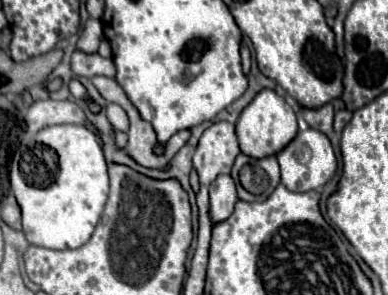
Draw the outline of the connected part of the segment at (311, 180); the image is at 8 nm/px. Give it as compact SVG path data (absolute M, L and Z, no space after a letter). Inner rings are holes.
M316 129L300 131L294 137L294 141L286 149L282 149L278 153L278 163L280 163L280 173L282 173L282 185L288 187L290 191L296 191L296 193L320 189L336 173L336 155L334 155L334 149L332 149L328 137L322 131L316 131ZM302 145L304 145L304 151L308 149L308 157L302 155L302 149L300 149Z

